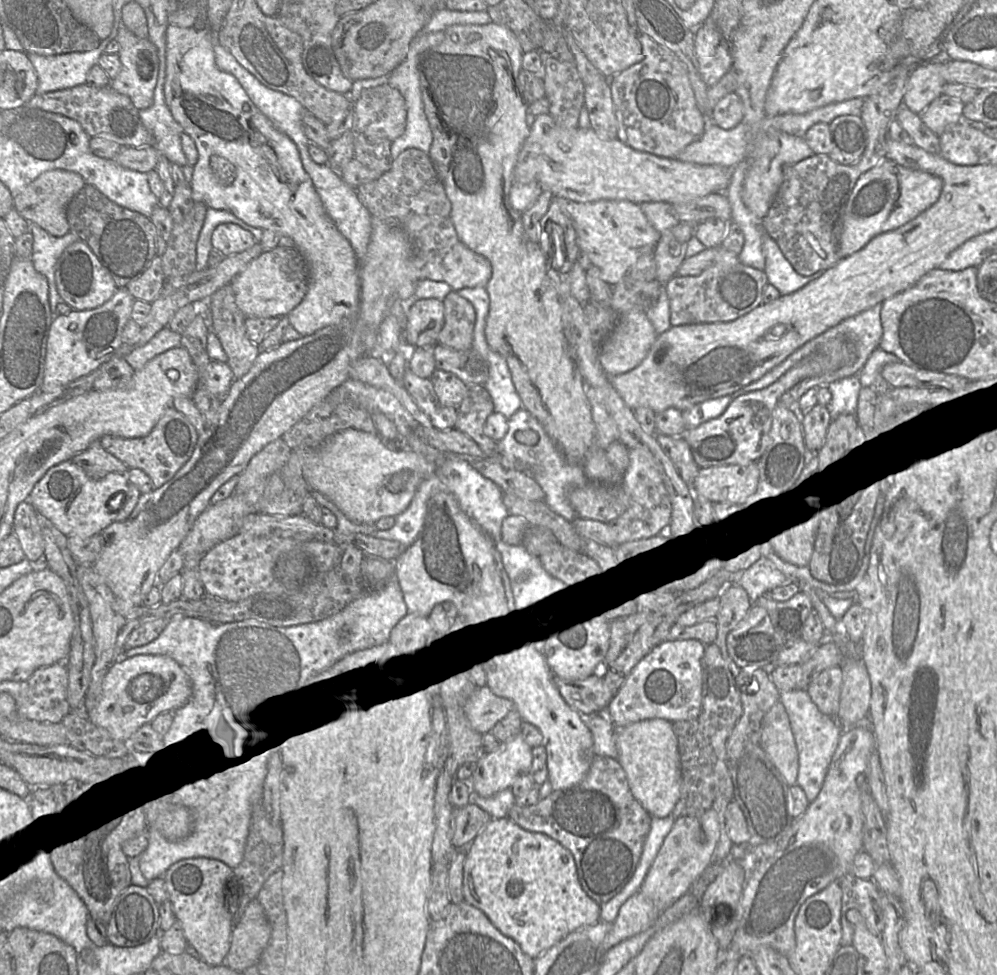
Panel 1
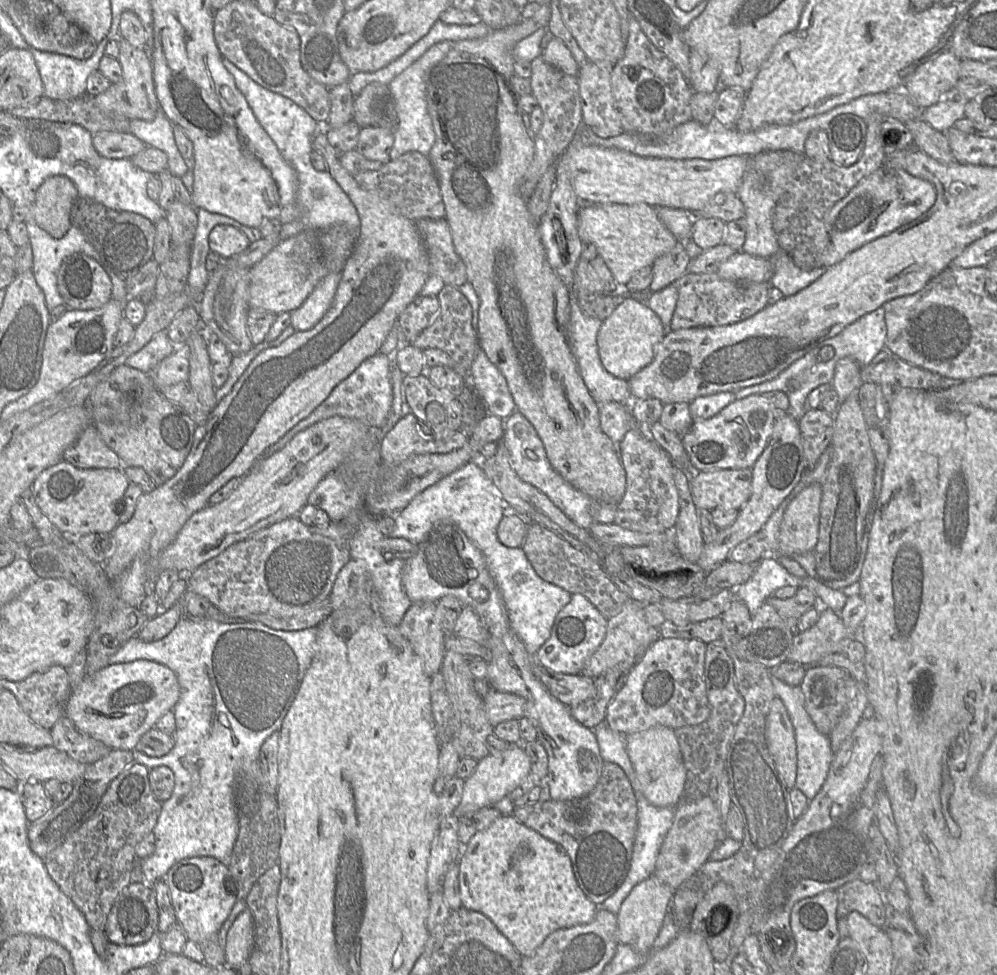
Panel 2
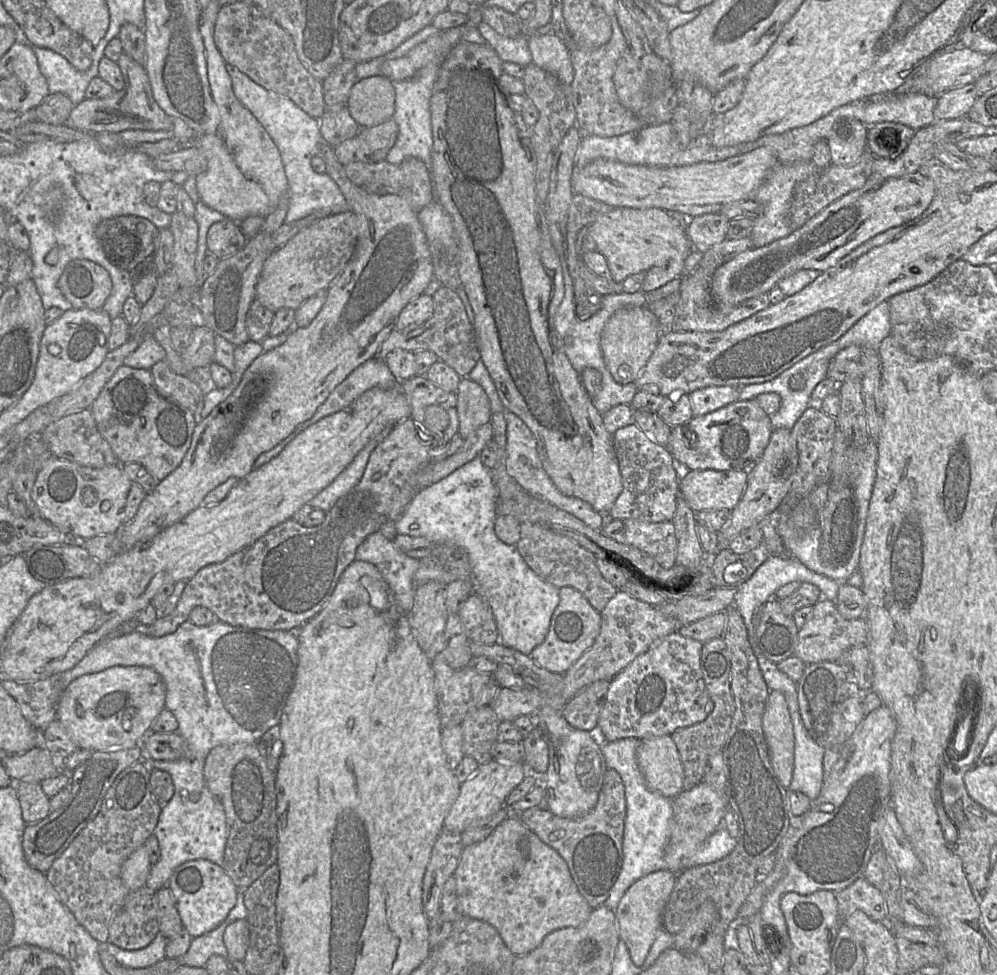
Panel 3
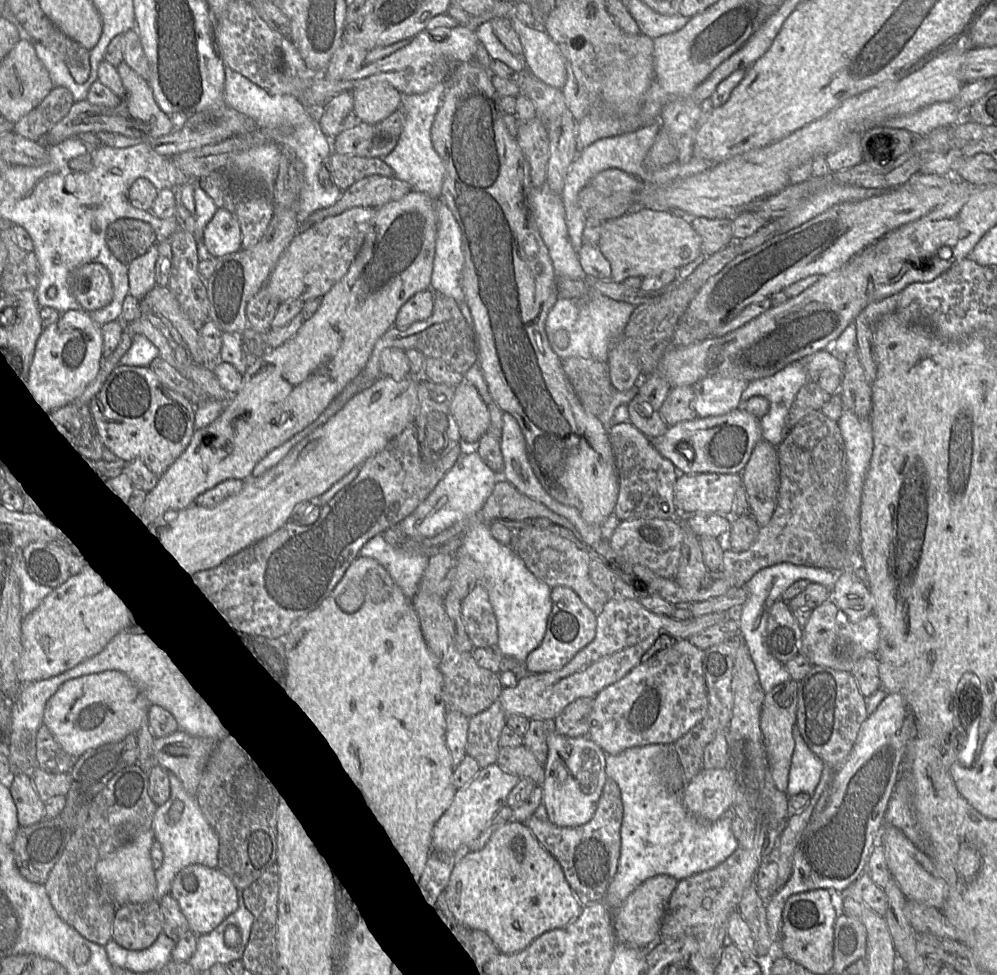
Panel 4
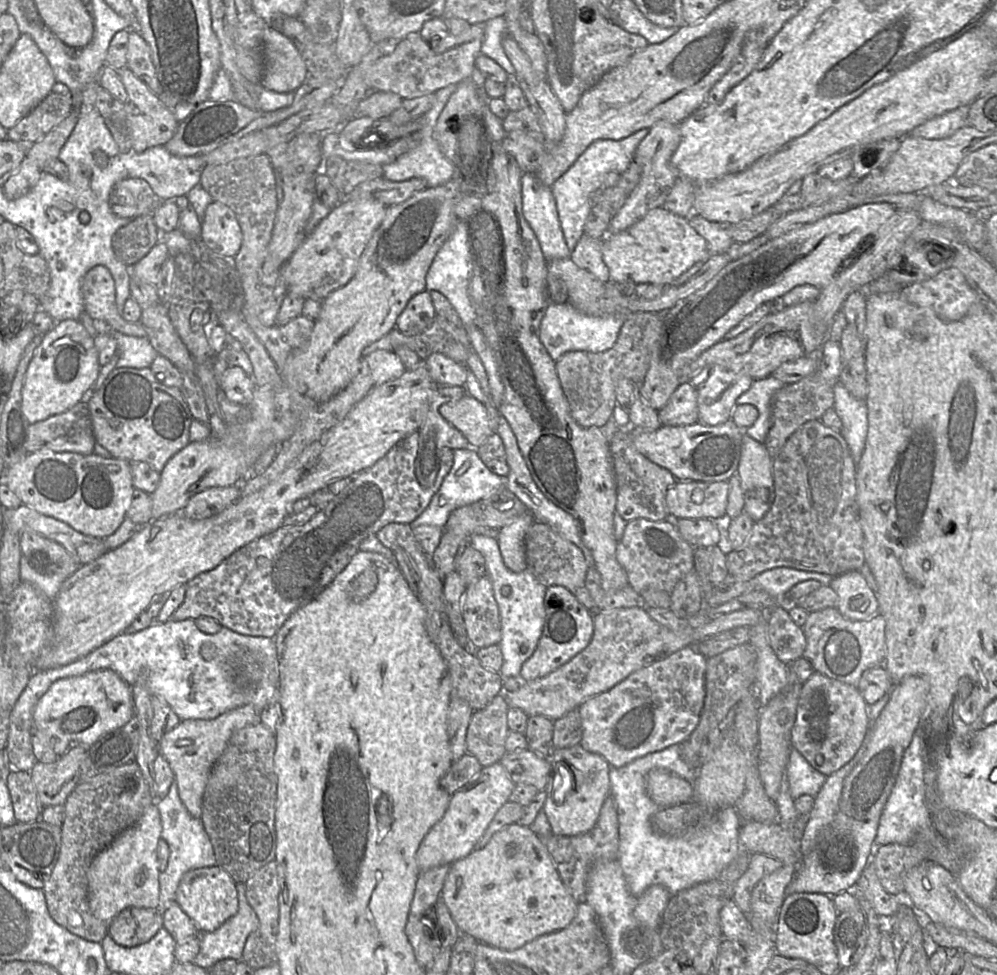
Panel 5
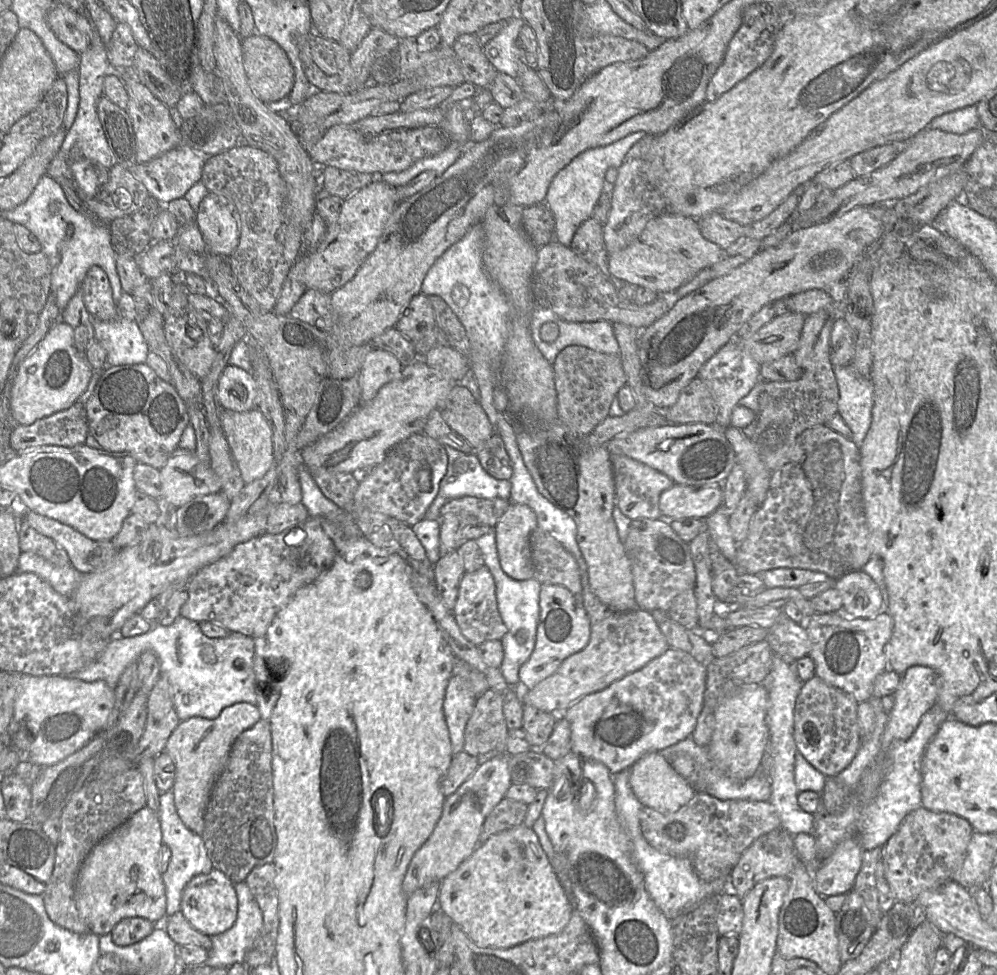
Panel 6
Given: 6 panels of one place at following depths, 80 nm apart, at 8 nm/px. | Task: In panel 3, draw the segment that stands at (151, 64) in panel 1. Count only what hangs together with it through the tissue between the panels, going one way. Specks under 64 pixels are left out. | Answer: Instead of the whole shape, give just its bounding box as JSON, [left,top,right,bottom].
[65,52,173,134]

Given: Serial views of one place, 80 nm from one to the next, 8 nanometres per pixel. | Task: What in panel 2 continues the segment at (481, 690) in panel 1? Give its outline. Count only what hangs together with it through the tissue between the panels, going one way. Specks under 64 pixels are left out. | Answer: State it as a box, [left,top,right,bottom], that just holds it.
[483,689,526,727]

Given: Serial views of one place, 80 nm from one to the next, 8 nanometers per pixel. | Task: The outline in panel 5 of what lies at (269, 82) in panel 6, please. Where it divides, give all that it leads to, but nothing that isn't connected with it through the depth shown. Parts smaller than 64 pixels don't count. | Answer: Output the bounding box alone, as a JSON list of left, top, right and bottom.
[260,26,308,93]

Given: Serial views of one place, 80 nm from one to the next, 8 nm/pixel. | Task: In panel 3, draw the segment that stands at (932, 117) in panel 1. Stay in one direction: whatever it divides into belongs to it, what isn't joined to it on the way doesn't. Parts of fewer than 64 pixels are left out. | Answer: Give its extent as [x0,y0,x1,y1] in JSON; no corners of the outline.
[934,83,978,122]

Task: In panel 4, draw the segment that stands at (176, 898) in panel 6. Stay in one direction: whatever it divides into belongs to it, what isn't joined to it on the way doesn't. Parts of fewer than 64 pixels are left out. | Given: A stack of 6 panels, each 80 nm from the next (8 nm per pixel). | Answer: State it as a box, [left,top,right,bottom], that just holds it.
[153,770,219,902]

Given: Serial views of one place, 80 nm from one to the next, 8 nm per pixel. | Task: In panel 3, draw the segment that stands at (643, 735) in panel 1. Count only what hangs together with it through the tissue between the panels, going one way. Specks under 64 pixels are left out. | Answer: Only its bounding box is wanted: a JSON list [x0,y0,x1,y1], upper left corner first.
[637,735,683,799]

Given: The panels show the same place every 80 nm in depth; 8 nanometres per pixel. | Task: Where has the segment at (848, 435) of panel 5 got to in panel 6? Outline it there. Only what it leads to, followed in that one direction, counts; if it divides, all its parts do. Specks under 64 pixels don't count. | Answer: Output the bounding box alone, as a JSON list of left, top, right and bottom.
[833,365,874,446]

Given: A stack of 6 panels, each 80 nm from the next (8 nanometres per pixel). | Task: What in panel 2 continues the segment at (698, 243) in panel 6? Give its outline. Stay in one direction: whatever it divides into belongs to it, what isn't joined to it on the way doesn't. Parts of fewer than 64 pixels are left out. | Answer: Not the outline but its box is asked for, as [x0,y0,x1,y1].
[577,203,678,287]

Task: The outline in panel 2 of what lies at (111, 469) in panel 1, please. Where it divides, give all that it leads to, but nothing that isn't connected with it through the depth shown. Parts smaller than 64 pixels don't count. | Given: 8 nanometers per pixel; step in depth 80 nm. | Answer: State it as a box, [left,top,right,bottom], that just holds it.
[63,425,124,469]

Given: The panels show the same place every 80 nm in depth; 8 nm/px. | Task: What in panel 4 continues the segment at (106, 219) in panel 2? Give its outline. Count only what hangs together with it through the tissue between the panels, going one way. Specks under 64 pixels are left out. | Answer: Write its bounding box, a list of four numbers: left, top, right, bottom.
[106,218,157,267]

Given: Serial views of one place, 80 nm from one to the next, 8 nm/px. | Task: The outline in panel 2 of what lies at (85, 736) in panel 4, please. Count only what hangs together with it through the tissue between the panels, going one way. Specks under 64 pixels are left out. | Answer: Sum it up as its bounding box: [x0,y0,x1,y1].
[65,659,180,751]

